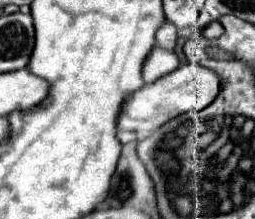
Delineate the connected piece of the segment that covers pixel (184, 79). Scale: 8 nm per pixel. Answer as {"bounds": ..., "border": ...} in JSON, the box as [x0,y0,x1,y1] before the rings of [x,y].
{"bounds":[118,63,220,131],"border":[[[184,63],[172,73],[156,79],[154,83],[144,85],[142,89],[134,91],[122,105],[122,111],[118,113],[118,129],[120,131],[154,131],[166,121],[178,117],[180,113],[186,111],[200,111],[206,105],[214,101],[218,95],[220,81],[218,75],[212,73],[210,69],[198,65],[198,63]]]}

